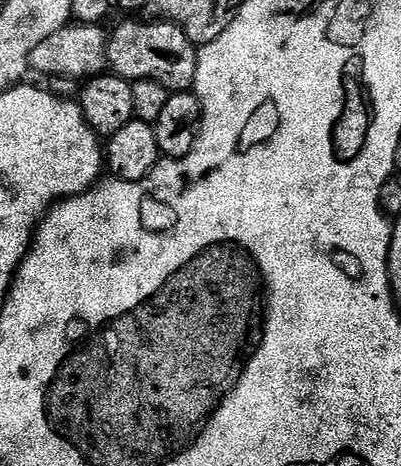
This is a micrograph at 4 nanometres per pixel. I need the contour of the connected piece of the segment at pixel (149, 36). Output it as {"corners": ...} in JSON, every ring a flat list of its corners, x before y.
{"corners":[[121,22,107,38,107,66,128,82,150,78,161,82,170,92,189,92,197,71,198,47,172,22]]}

